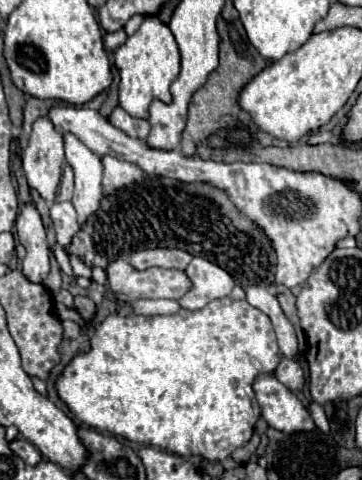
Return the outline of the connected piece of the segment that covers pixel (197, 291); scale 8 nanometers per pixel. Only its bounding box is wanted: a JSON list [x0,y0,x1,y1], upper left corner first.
[179,256,235,310]

